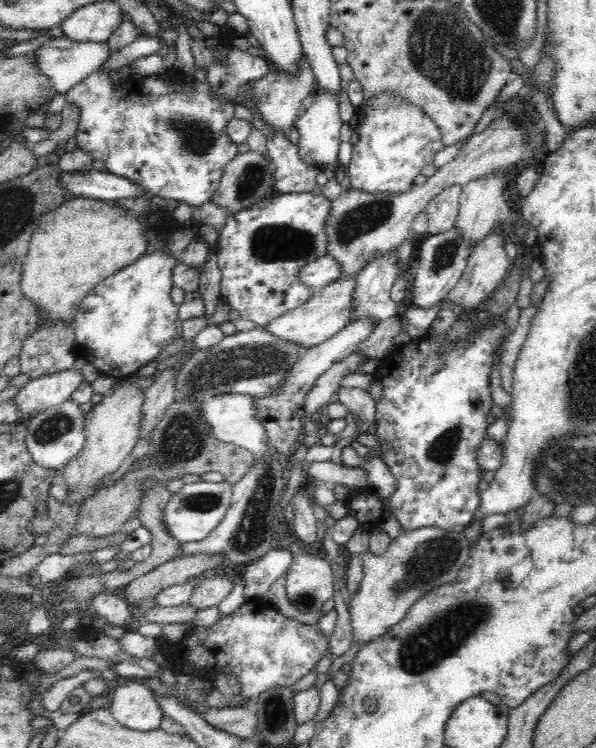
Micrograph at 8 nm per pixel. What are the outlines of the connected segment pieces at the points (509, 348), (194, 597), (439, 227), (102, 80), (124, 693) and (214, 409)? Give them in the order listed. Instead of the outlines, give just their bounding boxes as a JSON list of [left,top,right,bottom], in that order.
[[500,304,537,394],[188,575,236,610],[424,185,461,235],[64,66,238,208],[109,677,163,732],[202,394,269,461]]

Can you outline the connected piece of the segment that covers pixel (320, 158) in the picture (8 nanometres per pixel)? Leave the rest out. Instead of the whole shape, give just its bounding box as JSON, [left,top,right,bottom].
[294,88,343,169]

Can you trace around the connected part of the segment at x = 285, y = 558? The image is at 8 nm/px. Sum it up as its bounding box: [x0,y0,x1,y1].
[240,547,291,600]

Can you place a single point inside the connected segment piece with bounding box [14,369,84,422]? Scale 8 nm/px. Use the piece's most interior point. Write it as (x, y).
(37, 395)

